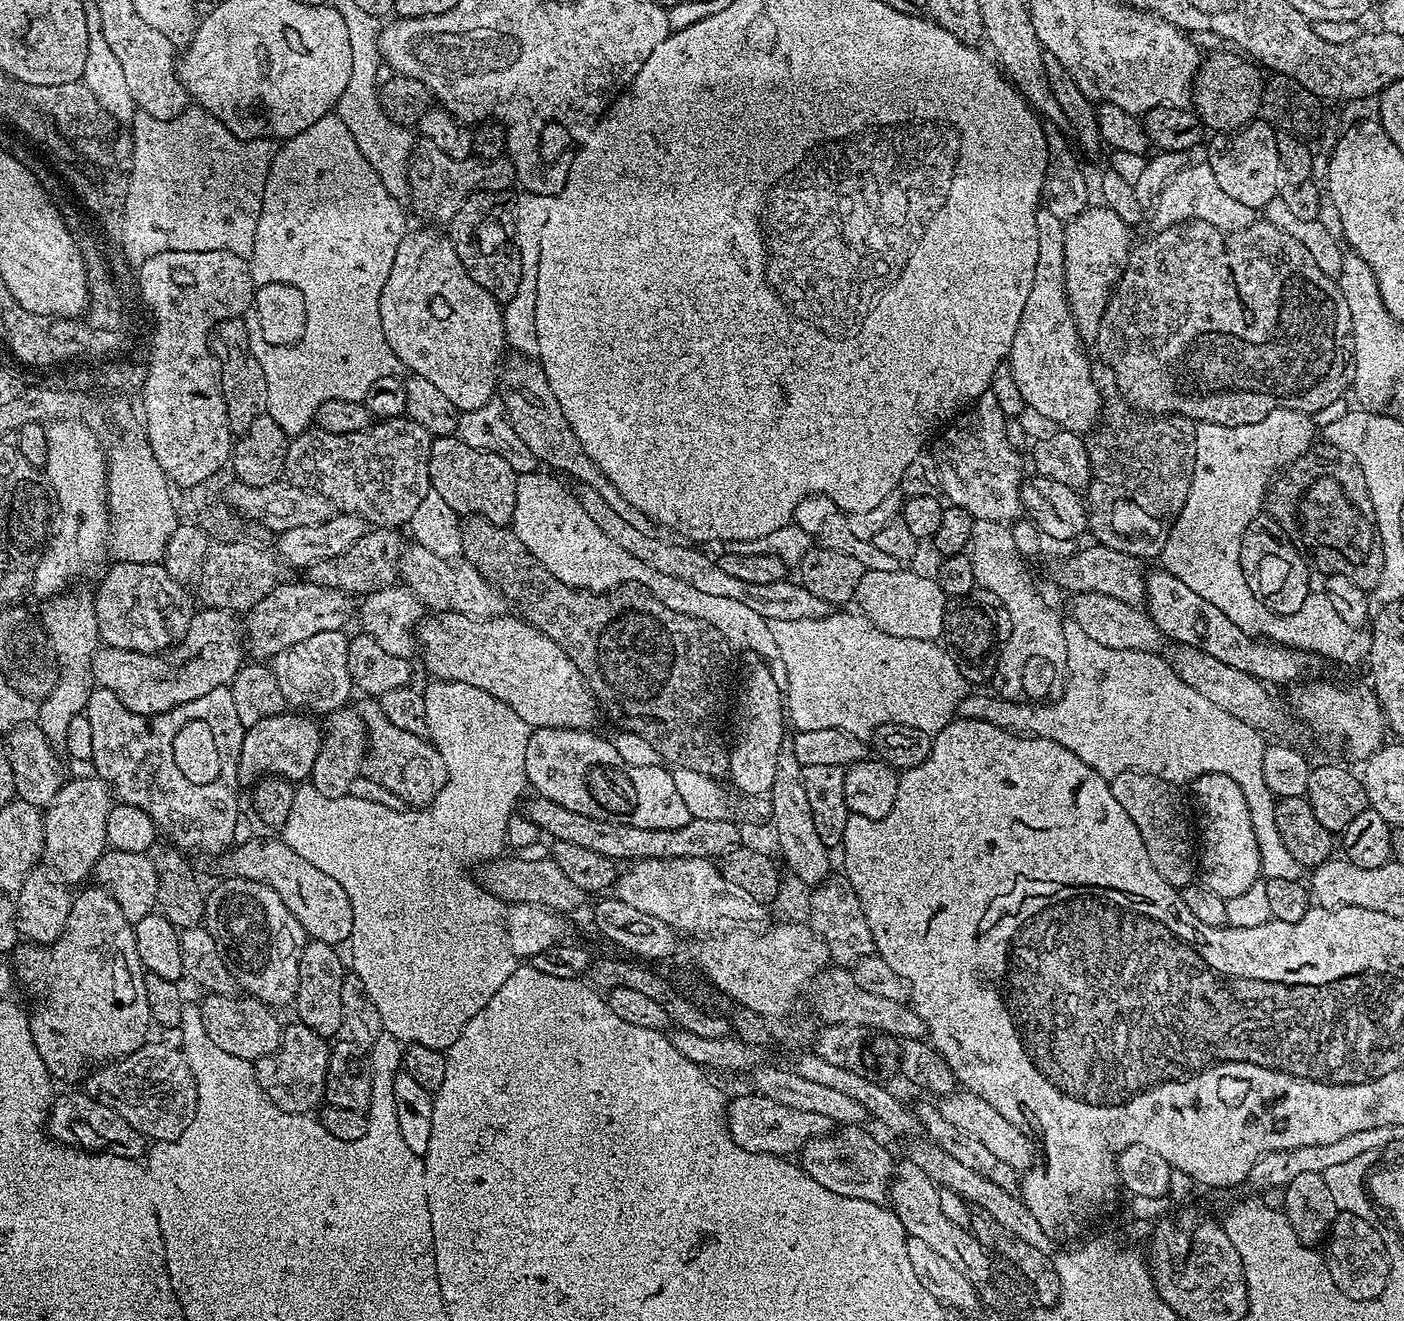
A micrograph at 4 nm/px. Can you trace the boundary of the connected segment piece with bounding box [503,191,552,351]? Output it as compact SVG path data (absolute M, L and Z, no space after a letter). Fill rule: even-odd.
M521 191L515 197L515 202L515 244L519 250L519 261L522 262L522 279L518 282L517 293L503 305L505 343L513 351L517 351L520 344L528 344L528 340L532 340L532 343L537 342L535 307L537 306L538 262L541 261L542 231L550 216L552 200L546 195Z

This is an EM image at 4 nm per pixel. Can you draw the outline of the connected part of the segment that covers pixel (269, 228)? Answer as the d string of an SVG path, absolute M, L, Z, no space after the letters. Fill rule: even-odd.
M329 114L318 118L314 126L302 130L302 134L294 134L294 138L283 141L277 147L276 156L266 178L264 197L262 198L262 214L258 218L258 230L254 234L254 254L251 258L252 277L256 283L257 291L254 301L255 315L277 316L280 319L280 328L284 332L267 332L258 321L249 319L248 325L248 349L258 358L258 366L262 366L262 374L266 374L266 390L268 391L267 416L278 422L281 430L289 438L295 438L305 431L315 421L318 406L322 402L331 400L363 400L366 390L378 382L378 378L397 375L401 371L400 359L390 350L390 342L386 342L386 334L382 334L382 318L378 314L378 298L382 298L382 286L386 286L386 278L390 278L390 270L394 270L394 258L398 255L398 242L410 231L410 223L404 217L405 205L396 200L382 186L382 178L374 174L374 166L358 150L358 142L354 142L354 134L346 130L346 122L335 114ZM264 288L272 288L264 293ZM296 296L300 304L295 304Z

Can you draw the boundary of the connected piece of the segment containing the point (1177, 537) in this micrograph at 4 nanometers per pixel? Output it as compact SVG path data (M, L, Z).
M1280 407L1260 422L1246 426L1199 423L1195 434L1194 479L1186 506L1182 506L1182 514L1178 514L1168 535L1162 568L1186 582L1186 586L1190 586L1194 594L1206 598L1206 602L1214 602L1214 606L1247 636L1289 648L1302 648L1309 654L1325 656L1340 664L1363 665L1370 654L1371 631L1342 622L1326 598L1302 602L1302 610L1289 616L1269 612L1258 598L1254 598L1240 565L1240 543L1246 526L1261 515L1274 472L1286 468L1313 447L1316 440L1313 420L1307 412Z

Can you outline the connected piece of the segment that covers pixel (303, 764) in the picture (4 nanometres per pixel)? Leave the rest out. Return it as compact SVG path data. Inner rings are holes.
M285 710L274 718L262 718L262 722L254 722L254 726L244 729L240 761L236 764L241 785L255 785L266 775L282 776L293 782L307 781L312 774L318 737L322 732L321 725L312 720L315 719L311 715Z

